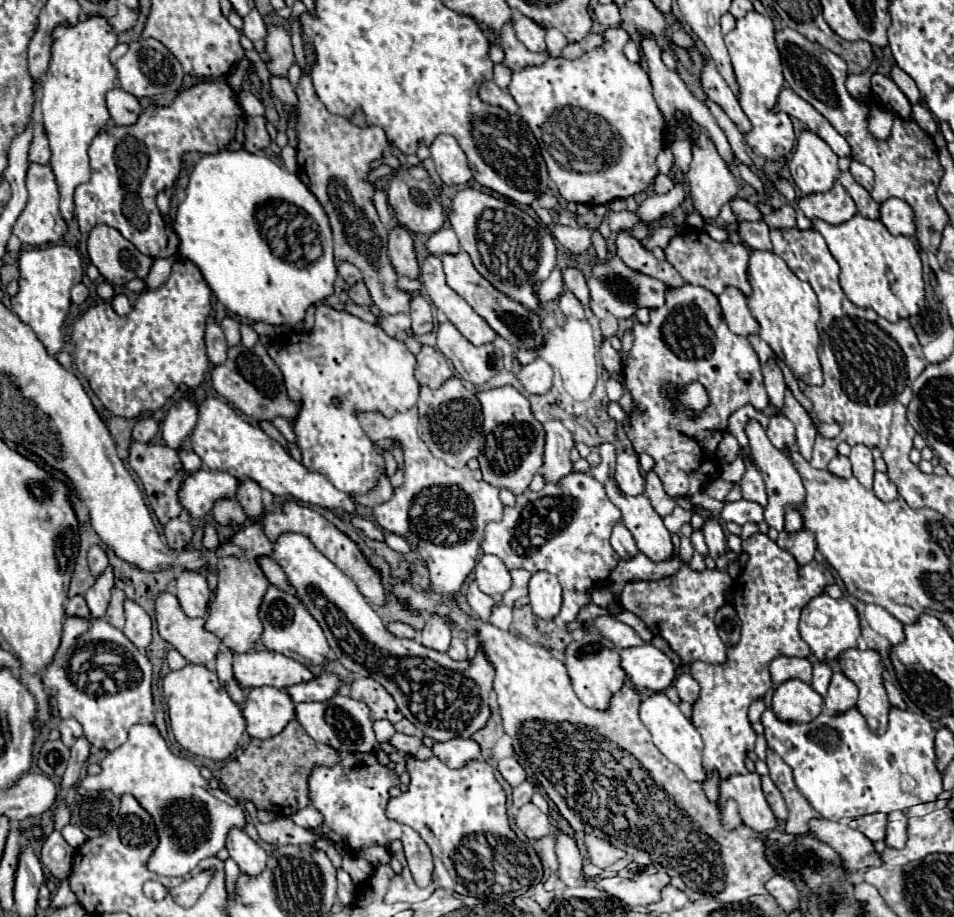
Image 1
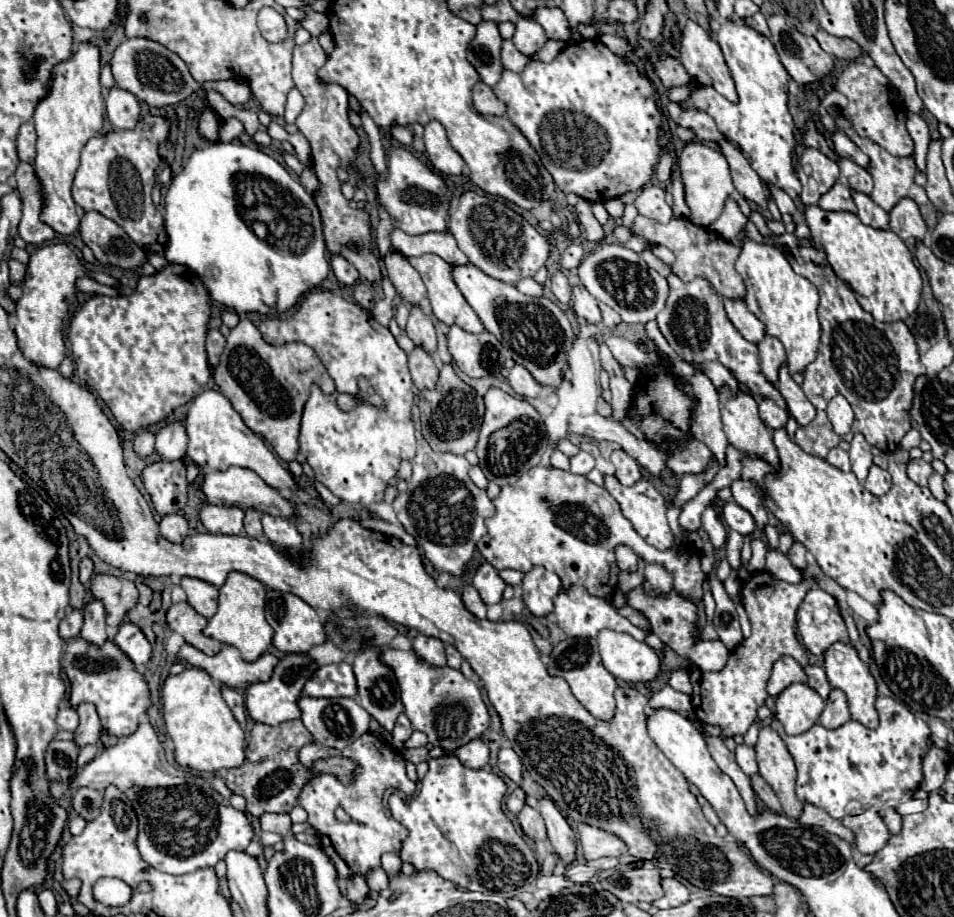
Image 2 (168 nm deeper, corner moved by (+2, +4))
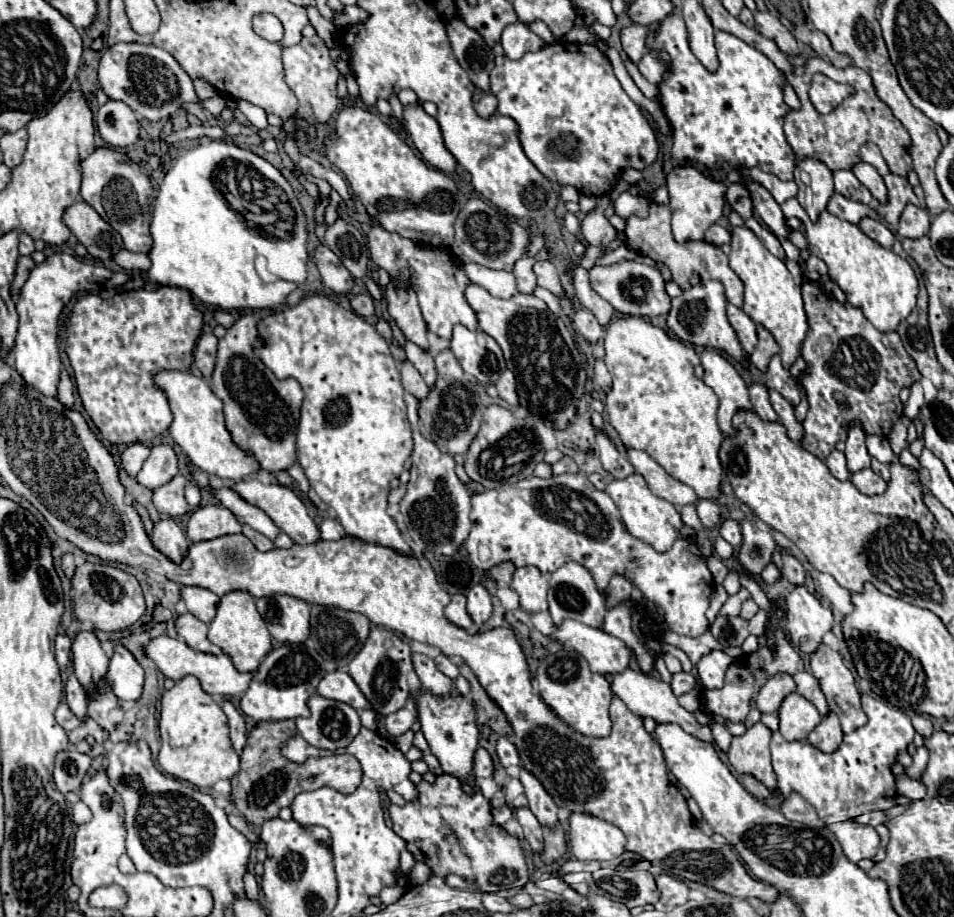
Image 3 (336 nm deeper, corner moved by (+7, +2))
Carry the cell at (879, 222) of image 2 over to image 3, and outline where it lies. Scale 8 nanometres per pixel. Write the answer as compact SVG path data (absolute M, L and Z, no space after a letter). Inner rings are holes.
M865 217L865 219L859 223L859 227L861 227L861 231L863 231L867 237L871 237L873 241L877 241L881 247L891 249L893 241L895 241L895 235L887 229L887 225L883 225L881 221L873 221L873 219Z

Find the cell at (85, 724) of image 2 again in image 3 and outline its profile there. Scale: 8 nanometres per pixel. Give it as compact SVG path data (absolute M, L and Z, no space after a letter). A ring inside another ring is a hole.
M69 675L69 679L65 681L65 701L67 701L67 705L71 707L71 711L73 711L79 719L87 717L85 691L83 691L83 687L79 685L79 681L77 681L75 675Z

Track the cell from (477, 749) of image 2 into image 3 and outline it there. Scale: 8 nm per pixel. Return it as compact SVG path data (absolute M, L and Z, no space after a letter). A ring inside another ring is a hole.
M477 749L475 753L475 763L473 763L475 777L491 777L493 775L493 761L491 755L485 749Z

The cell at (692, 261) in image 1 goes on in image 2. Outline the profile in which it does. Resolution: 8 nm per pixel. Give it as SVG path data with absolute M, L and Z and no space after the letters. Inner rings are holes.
M638 215L634 221L634 229L650 243L650 245L664 245L674 255L676 261L672 265L672 273L678 275L682 281L692 281L694 277L704 277L712 283L712 287L722 295L730 299L742 299L746 295L746 287L742 277L736 273L734 263L740 255L740 247L736 247L730 241L724 241L716 231L710 231L706 227L696 227L690 219L672 219L670 223L662 225L654 219Z

